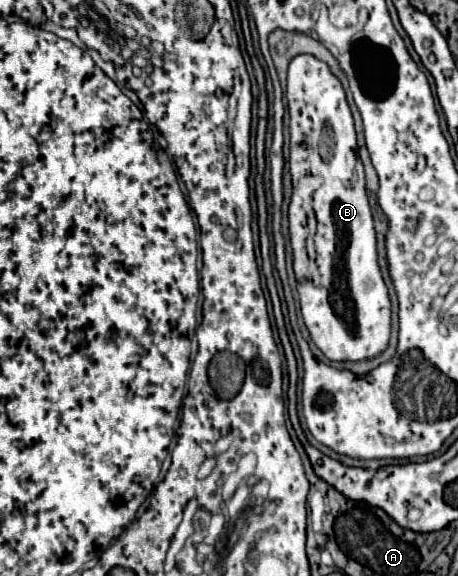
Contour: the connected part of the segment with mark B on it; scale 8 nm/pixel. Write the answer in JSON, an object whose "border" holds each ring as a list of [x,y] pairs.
{"border":[[[297,55],[289,63],[287,75],[287,109],[289,109],[289,171],[297,181],[305,173],[317,173],[323,177],[323,185],[311,195],[311,207],[317,221],[315,243],[315,271],[309,269],[309,253],[305,247],[309,235],[307,215],[289,215],[289,241],[293,249],[293,271],[297,279],[297,293],[301,315],[313,343],[331,361],[361,361],[379,355],[391,335],[391,301],[377,265],[377,239],[373,229],[371,207],[365,193],[365,173],[361,159],[357,157],[357,139],[351,109],[345,99],[345,91],[329,67],[311,55]]]}

